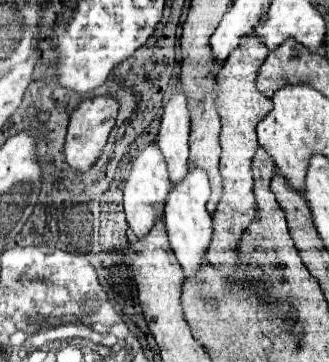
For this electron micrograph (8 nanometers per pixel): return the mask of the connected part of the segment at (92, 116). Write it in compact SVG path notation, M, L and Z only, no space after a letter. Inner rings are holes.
M97 95L97 97L89 97L83 99L73 111L71 111L71 119L69 119L69 131L67 131L67 143L65 143L65 157L71 169L75 171L87 171L97 157L101 155L109 131L115 125L115 117L119 111L119 103L113 95Z

